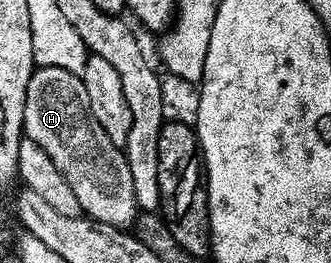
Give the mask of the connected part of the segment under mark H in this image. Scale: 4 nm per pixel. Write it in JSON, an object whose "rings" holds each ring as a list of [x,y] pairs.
{"rings":[[[35,67],[32,79],[28,82],[27,103],[24,108],[23,133],[41,149],[39,150],[51,162],[58,172],[71,185],[82,203],[88,207],[87,213],[94,216],[101,225],[128,228],[138,212],[140,192],[133,165],[126,160],[125,151],[110,140],[103,126],[94,119],[90,110],[88,91],[81,75],[64,67]]]}

